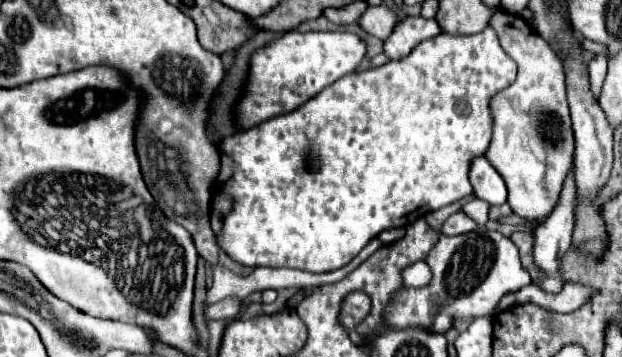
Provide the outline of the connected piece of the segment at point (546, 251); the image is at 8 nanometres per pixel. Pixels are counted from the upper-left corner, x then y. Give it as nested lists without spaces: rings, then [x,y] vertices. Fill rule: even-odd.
[[[573,170],[569,172],[569,176],[565,178],[565,184],[563,184],[563,192],[561,192],[561,204],[559,208],[555,208],[551,212],[551,216],[533,230],[535,234],[535,248],[533,248],[533,258],[535,258],[535,264],[545,272],[545,278],[541,280],[541,288],[545,292],[559,292],[561,286],[563,286],[563,280],[559,276],[559,264],[561,264],[561,258],[565,254],[565,250],[571,246],[571,238],[573,238],[573,226],[575,226],[575,204],[573,204],[573,198],[575,198],[575,178],[573,178]]]

